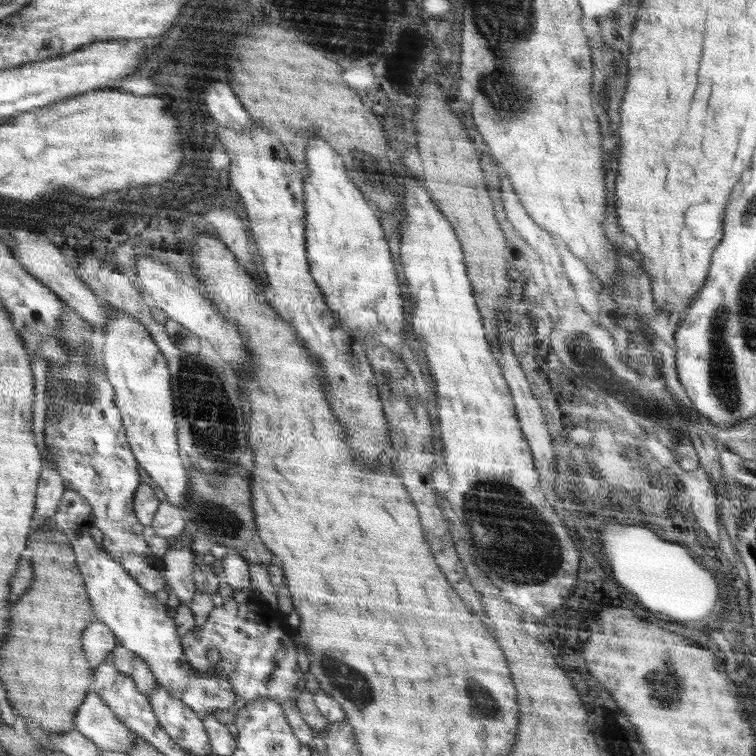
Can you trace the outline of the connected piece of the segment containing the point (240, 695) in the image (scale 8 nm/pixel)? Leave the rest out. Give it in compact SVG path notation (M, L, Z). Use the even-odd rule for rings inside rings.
M234 599L225 601L220 607L214 606L204 625L200 625L200 628L194 628L185 633L182 645L184 645L184 654L188 655L188 660L198 672L205 675L210 675L210 672L212 672L212 675L226 677L228 681L234 684L236 702L234 702L230 708L220 708L216 710L213 713L216 720L219 720L225 725L232 724L235 722L236 714L250 704L250 702L254 702L258 700L258 698L268 698L280 703L288 722L290 722L292 730L300 742L306 744L306 746L312 744L316 730L308 726L308 723L304 721L304 718L300 715L298 705L298 697L300 694L303 694L302 690L304 690L306 684L304 684L302 672L300 672L300 668L298 668L298 664L296 664L296 648L294 648L292 640L288 638L286 630L282 628L282 624L278 626L278 622L272 622L272 616L270 616L270 620L266 618L266 612L262 610L262 606L258 606L258 604L238 604ZM210 648L214 648L214 650L220 652L220 662L218 662L218 664L212 664L212 662L208 660L206 652L208 652Z

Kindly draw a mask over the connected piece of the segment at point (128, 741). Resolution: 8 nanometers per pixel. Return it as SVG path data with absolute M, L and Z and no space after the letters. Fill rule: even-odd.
M94 690L76 716L76 729L104 750L128 753L138 742L137 732L122 722L116 711Z

